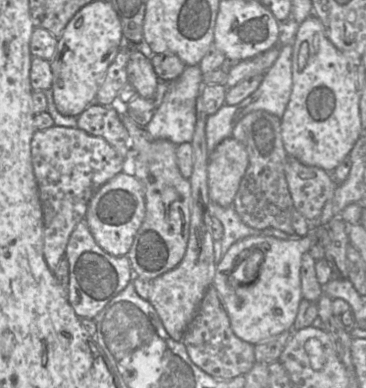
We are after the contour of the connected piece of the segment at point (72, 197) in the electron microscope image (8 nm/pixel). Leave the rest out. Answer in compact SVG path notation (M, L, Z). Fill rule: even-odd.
M55 125L34 132L31 158L43 211L44 258L54 273L65 256L73 230L85 218L90 199L100 187L125 170L126 161L102 137L89 135L77 127Z

